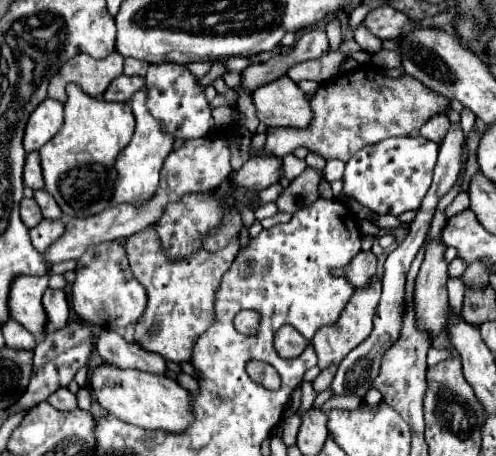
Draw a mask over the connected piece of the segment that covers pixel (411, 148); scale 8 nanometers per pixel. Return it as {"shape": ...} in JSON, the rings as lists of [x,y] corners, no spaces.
{"shape":[[[391,137],[375,145],[367,145],[345,165],[341,201],[357,201],[377,215],[401,215],[417,209],[431,187],[431,175],[437,161],[437,143],[423,137]]]}

